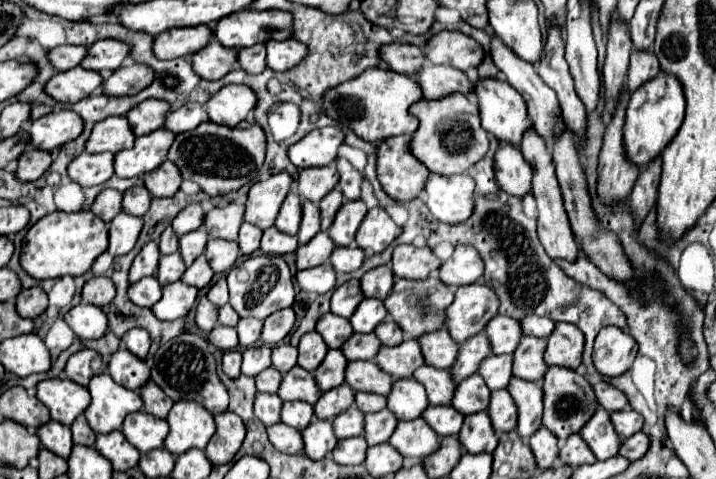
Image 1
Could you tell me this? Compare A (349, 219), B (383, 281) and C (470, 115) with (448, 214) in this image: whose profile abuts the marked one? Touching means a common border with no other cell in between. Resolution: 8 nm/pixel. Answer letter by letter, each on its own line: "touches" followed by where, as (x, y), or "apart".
A: apart
B: apart
C: touches (447, 175)

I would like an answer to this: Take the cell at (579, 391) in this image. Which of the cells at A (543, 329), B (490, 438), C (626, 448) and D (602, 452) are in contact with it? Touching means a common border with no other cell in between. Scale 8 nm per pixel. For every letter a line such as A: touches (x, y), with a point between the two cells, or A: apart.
A: apart
B: apart
C: apart
D: touches (587, 420)

